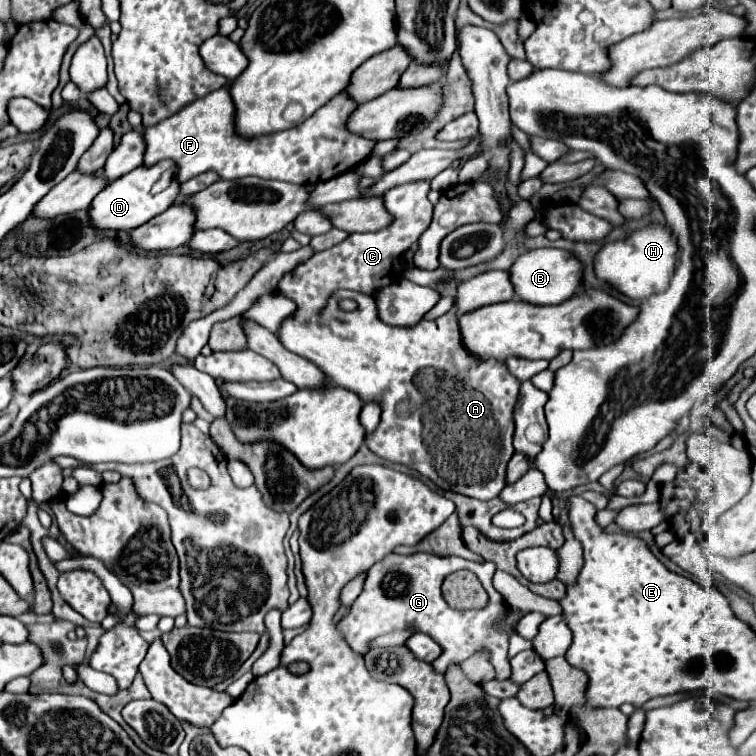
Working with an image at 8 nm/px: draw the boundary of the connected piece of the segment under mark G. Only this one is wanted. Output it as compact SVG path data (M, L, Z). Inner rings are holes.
M412 553L412 555L396 555L384 557L378 561L366 577L362 593L352 603L348 615L338 623L342 637L348 641L350 649L362 653L378 635L386 635L400 629L412 629L414 633L430 635L440 647L442 655L432 661L432 667L438 673L446 673L450 665L460 665L474 653L486 651L490 663L496 671L496 679L504 681L510 675L508 665L508 639L511 633L510 626L522 618L524 613L515 610L504 601L504 597L490 597L486 609L480 611L456 611L450 609L448 603L442 599L442 581L454 573L456 569L470 569L470 561L462 557L438 557L428 553ZM492 613L492 615L488 615ZM502 622L502 628L497 629L495 624Z

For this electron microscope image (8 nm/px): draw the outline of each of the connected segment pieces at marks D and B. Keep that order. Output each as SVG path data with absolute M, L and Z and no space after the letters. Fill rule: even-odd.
M160 161L152 167L138 167L126 175L122 175L120 179L108 183L94 199L92 199L92 205L88 207L88 217L92 217L92 225L96 225L96 229L124 229L124 231L130 231L146 221L150 221L152 217L160 215L162 211L166 211L178 197L178 181L172 181L172 185L168 185L162 193L158 195L152 195L150 189L152 185L156 183L156 179L168 169L172 167L174 163L172 161Z
M536 249L522 253L510 267L510 281L520 301L530 305L560 305L580 289L582 263L562 249Z

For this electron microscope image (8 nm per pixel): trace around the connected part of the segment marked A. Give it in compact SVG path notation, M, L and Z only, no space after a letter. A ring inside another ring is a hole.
M336 291L314 323L304 325L288 317L280 327L278 339L288 351L318 365L334 385L356 393L364 403L378 403L382 407L378 429L366 437L368 449L378 457L416 469L444 491L476 497L480 501L494 499L504 489L506 465L514 453L512 411L518 399L520 381L508 373L502 361L472 359L462 347L454 311L448 311L436 321L422 319L412 327L392 327L380 319L374 297L358 291ZM342 299L354 299L358 307L354 311L342 311ZM418 387L426 387L426 405L430 405L428 415L424 413L424 397Z

